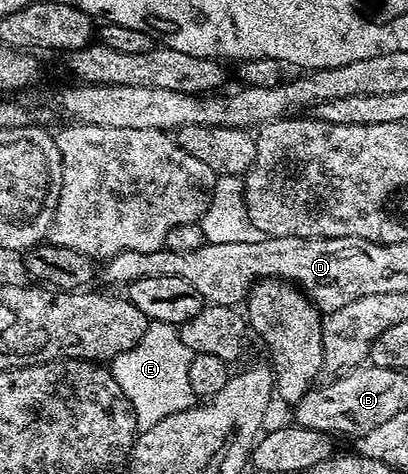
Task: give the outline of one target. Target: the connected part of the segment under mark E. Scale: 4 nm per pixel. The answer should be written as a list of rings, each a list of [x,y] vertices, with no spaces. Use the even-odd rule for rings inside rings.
[[[155,321],[131,351],[113,358],[113,378],[123,387],[123,395],[131,399],[138,430],[150,429],[161,419],[167,419],[167,415],[193,408],[195,398],[187,375],[193,354],[187,343],[183,343],[178,326]]]

